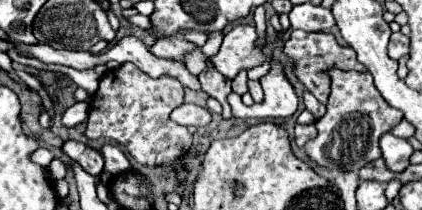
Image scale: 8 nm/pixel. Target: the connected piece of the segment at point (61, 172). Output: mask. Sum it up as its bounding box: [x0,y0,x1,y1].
[46,159,66,179]

